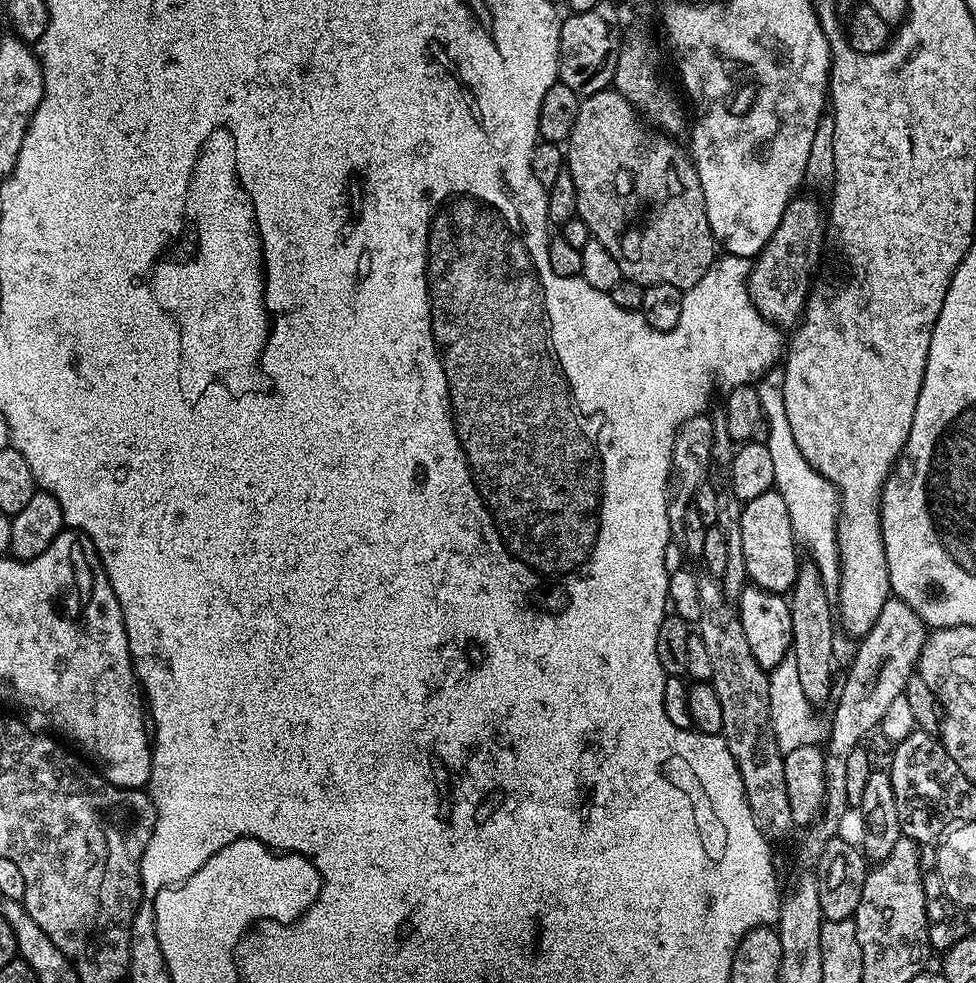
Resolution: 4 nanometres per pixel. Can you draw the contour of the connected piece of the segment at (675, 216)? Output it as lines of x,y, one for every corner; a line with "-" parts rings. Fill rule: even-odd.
615,90
596,92
581,99
574,130
566,141
566,170
574,178
574,190
578,190
576,215
586,222
592,239
610,250
623,279
645,286
669,284
687,290
710,270
718,256
718,245
706,218
702,182
698,182
691,155
664,134
657,135
656,144
648,144
643,123
641,113

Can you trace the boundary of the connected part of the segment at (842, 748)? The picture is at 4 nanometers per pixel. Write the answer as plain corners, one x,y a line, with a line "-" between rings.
889,598
878,614
878,622
865,634
859,637
856,653
842,686
832,724
828,728
824,748
824,769
826,770
826,794
824,806
818,819
807,829
804,841
800,844
800,864
808,870
815,869
820,861
826,842
837,839
840,819
844,811
850,808
846,798
846,763
852,750
859,747
862,738
874,732
880,725
882,715
895,698
905,693
907,683
913,679
922,654
922,646
928,639
929,629
920,621
914,609
906,602

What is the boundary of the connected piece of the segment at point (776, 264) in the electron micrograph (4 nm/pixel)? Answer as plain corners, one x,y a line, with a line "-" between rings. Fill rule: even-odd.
797,194
786,206
778,230
766,242
759,256
751,261
748,293
758,311
781,330
792,330
799,325
812,285
817,279
820,251
826,248
826,208
812,196

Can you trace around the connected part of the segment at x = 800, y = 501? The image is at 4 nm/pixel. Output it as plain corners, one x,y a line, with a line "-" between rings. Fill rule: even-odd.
793,459
792,476
777,475
775,491
782,494
790,510
792,529
801,545
808,544
812,551
811,563
822,574
823,584
834,590
840,584
840,551
836,541
836,527
840,521
840,493
836,487
805,460

